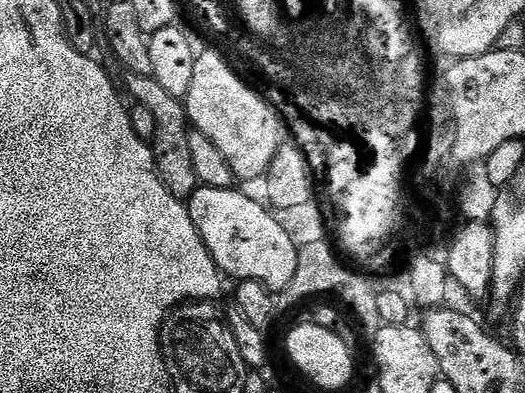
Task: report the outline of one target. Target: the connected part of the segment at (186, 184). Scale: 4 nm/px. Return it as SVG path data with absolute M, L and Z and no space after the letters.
M128 73L126 79L128 79L129 93L127 96L129 98L132 96L131 100L135 104L146 107L146 111L154 115L156 134L150 142L150 148L162 183L175 197L181 199L191 197L198 188L198 182L194 175L194 162L190 159L190 122L185 102L181 98L170 95L170 91L166 91L166 87L162 87L162 83L158 83L153 76Z

